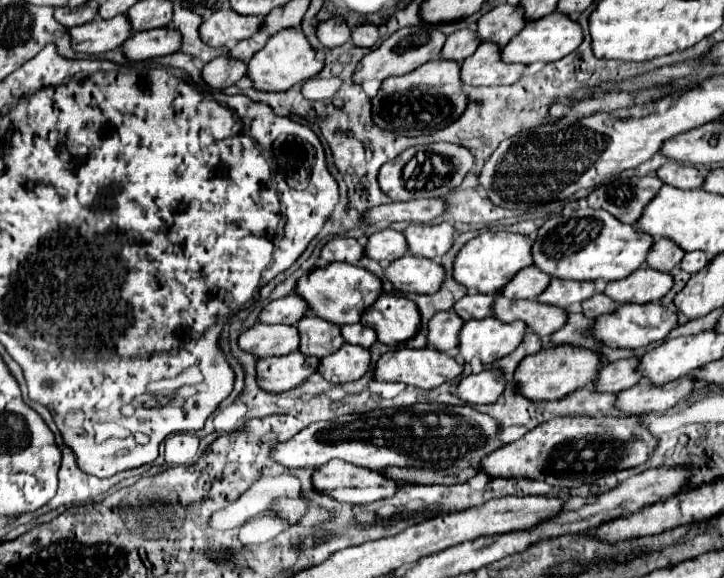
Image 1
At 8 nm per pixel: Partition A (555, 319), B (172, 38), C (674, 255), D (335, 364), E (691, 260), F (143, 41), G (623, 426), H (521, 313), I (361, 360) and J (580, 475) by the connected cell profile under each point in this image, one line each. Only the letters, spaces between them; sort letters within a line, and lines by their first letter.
A H
B F
C
D I
E
G J

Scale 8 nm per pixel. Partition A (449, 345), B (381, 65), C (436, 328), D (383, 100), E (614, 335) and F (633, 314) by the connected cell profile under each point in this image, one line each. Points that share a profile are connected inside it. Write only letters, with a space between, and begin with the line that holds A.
A C
B
D
E F

